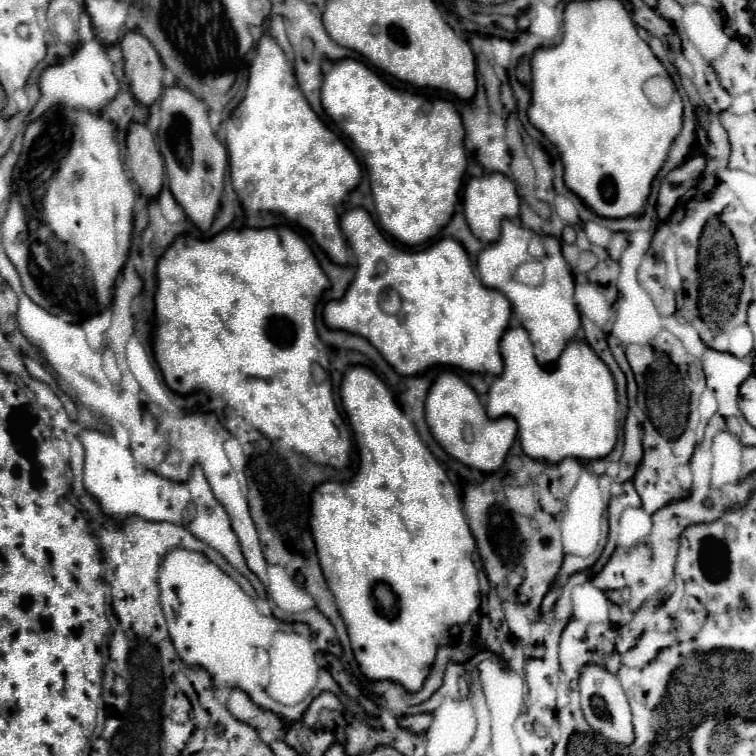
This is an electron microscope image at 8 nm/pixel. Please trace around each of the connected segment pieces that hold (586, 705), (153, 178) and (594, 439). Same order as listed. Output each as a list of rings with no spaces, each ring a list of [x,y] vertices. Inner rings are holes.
[[[586,664],[580,672],[580,704],[586,722],[600,732],[604,738],[616,742],[616,744],[632,744],[634,732],[632,732],[632,714],[626,700],[626,694],[618,682],[618,678],[608,672],[606,668],[598,664]]]
[[[132,122],[126,134],[126,166],[132,180],[146,198],[154,198],[164,184],[164,160],[156,148],[154,134],[146,124]]]
[[[516,326],[516,328],[508,328],[506,334],[502,336],[500,354],[504,360],[504,370],[500,376],[494,378],[488,390],[486,412],[490,418],[512,416],[518,422],[518,438],[520,438],[524,454],[528,454],[530,458],[546,460],[546,462],[560,462],[568,456],[596,460],[612,452],[616,444],[616,434],[618,434],[616,384],[608,366],[594,354],[594,350],[586,342],[570,340],[556,362],[540,366],[534,358],[528,332],[522,326]]]

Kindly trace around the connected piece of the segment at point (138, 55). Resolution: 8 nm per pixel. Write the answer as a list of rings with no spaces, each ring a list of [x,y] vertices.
[[[138,30],[122,36],[120,48],[124,52],[124,72],[130,82],[134,98],[150,106],[162,92],[162,62],[154,46]]]

